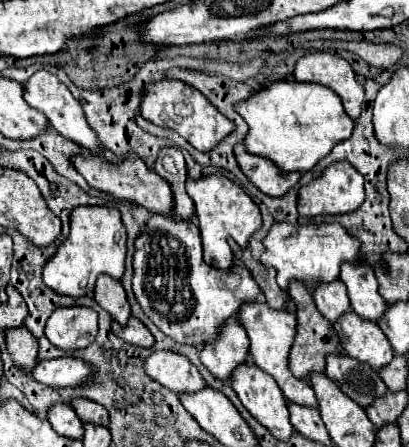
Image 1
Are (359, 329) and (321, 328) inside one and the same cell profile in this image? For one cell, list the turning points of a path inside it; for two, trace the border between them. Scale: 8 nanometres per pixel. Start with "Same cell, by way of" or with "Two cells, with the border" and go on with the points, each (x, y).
Two cells, with the border (333, 323), (333, 326), (335, 327), (335, 332), (337, 333), (339, 340), (341, 341), (343, 352)

